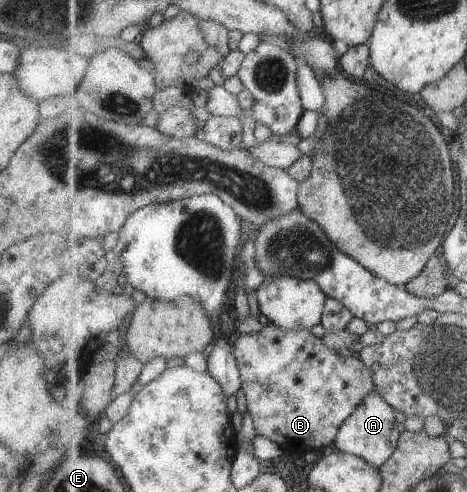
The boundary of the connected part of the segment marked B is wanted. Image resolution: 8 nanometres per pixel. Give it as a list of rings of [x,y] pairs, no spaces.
[[[271,322],[259,333],[241,334],[235,346],[244,377],[242,389],[247,395],[256,431],[279,443],[285,453],[302,457],[307,451],[333,450],[342,425],[364,404],[371,392],[379,390],[376,374],[361,358],[347,357],[342,351],[329,349],[323,338],[319,339],[309,329],[288,330]]]

